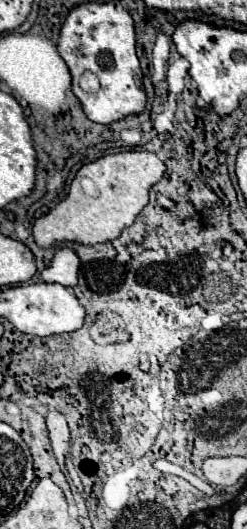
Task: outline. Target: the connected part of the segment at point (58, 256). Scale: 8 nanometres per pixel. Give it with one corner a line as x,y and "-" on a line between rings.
65,247
55,253
51,265
43,269
41,279
45,283
59,283
63,287
75,287
77,273
79,273
79,257
73,253
73,249

